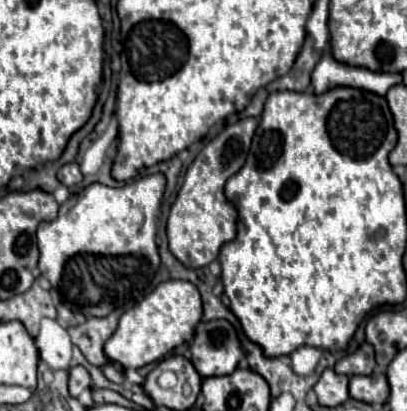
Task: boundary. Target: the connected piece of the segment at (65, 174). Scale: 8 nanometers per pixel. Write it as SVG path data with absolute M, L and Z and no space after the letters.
M71 162L71 164L65 164L65 166L59 170L59 180L61 180L63 184L67 184L67 186L71 186L71 184L77 184L77 182L81 180L79 166L77 166L75 162Z

